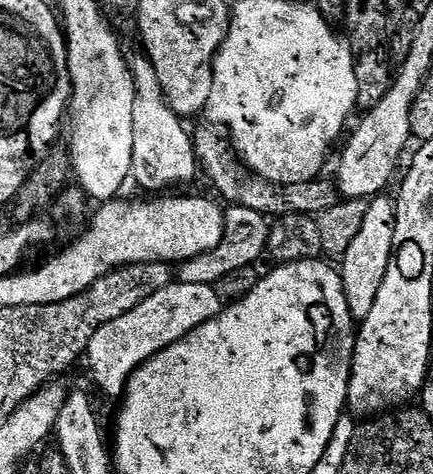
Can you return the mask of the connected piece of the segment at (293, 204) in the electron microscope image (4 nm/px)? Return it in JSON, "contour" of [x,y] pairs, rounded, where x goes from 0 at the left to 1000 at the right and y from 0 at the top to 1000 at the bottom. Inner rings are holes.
{"contour":[[[503,266],[460,268],[446,276],[446,300],[450,304],[450,331],[460,340],[467,367],[478,367],[478,378],[517,411],[527,422],[527,430],[564,437],[566,441],[584,441],[594,449],[619,458],[642,458],[647,454],[714,454],[734,458],[746,445],[785,428],[788,405],[771,384],[764,386],[753,373],[718,378],[711,386],[679,386],[677,390],[654,390],[633,386],[619,378],[603,376],[589,363],[573,357],[568,344],[543,325],[540,310],[520,291],[517,278]]]}

